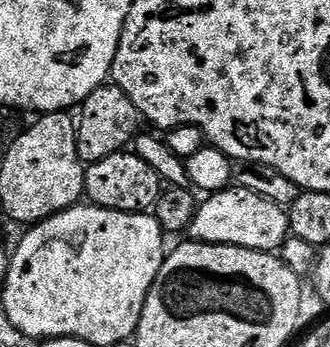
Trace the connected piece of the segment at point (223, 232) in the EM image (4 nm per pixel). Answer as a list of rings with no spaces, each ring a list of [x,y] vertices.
[[[229,188],[209,194],[197,205],[187,233],[197,242],[214,242],[217,246],[241,246],[247,250],[279,251],[290,236],[285,207],[252,191]]]

